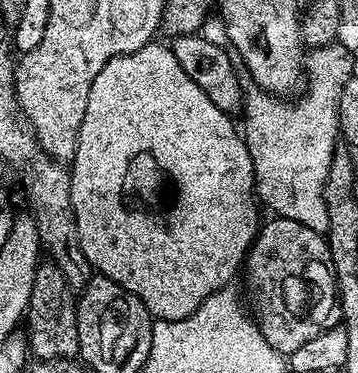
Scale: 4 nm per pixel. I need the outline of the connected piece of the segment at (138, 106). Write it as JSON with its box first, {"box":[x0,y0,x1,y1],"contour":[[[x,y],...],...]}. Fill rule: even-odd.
{"box":[69,41,260,320],"contour":[[[159,41],[145,43],[136,53],[128,53],[108,61],[100,73],[96,73],[96,81],[92,81],[92,93],[88,93],[88,109],[84,109],[84,121],[80,121],[78,144],[72,162],[69,164],[70,196],[72,209],[76,213],[76,233],[80,237],[80,249],[84,249],[87,264],[105,279],[116,281],[128,293],[140,297],[155,320],[173,319],[192,314],[205,299],[223,290],[234,274],[239,274],[246,253],[258,235],[260,204],[254,189],[254,170],[252,157],[246,148],[246,140],[234,128],[234,123],[227,112],[220,110],[208,99],[208,93],[180,69],[180,61],[176,61],[173,50]],[[126,146],[126,155],[114,155]]]}

